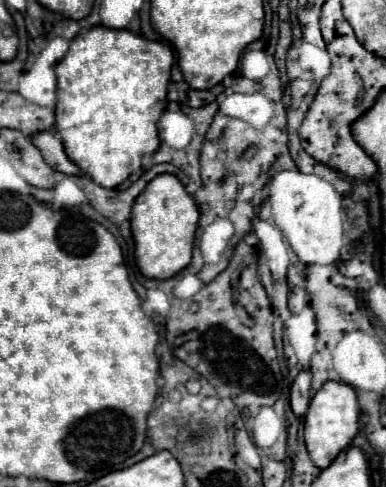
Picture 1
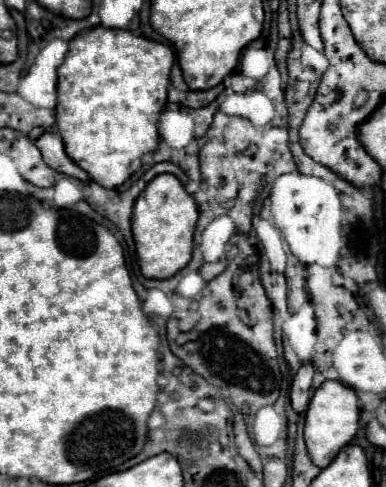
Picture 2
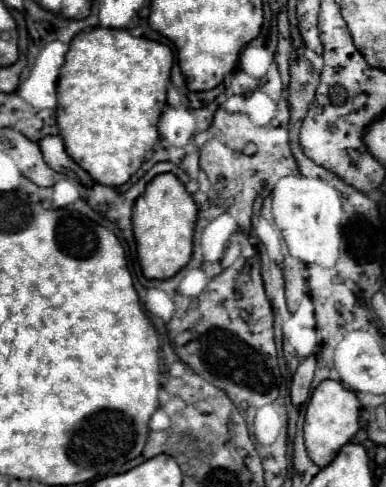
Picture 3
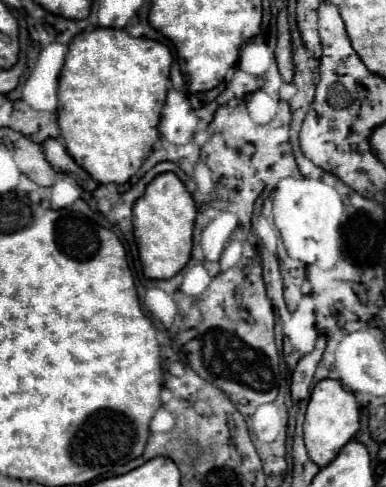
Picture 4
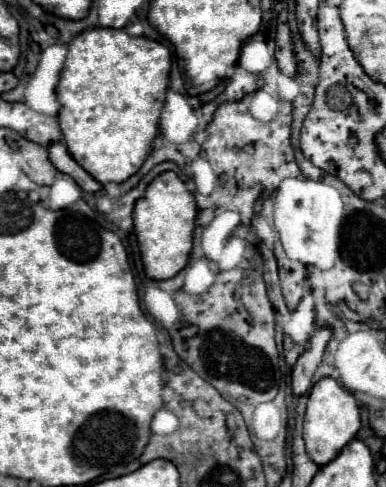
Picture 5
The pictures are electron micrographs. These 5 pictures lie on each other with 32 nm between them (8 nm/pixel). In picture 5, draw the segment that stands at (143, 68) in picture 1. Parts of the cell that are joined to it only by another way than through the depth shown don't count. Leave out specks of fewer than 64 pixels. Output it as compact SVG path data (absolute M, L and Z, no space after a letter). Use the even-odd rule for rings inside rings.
M98 26L86 30L68 44L68 56L56 86L60 102L58 122L70 154L98 182L120 184L136 174L144 164L154 138L158 136L158 118L166 100L172 60L172 54L164 44L144 36L130 36L124 30L114 28Z

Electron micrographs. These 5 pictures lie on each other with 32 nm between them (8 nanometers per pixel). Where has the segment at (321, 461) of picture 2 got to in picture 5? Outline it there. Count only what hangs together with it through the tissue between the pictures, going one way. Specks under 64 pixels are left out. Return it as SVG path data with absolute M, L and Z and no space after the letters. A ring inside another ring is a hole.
M326 376L312 386L304 414L304 442L308 456L318 466L324 466L330 460L334 460L340 454L340 448L344 448L344 444L348 444L358 434L360 426L362 422L360 422L360 410L356 398L352 392L342 388L338 380Z

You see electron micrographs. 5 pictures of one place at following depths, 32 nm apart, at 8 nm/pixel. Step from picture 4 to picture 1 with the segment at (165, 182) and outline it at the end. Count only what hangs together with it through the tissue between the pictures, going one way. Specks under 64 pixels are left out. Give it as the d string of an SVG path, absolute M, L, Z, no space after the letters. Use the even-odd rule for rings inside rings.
M160 174L134 202L134 242L136 242L136 264L146 278L166 280L176 276L190 264L194 232L198 224L198 208L194 198L184 190L174 174Z

